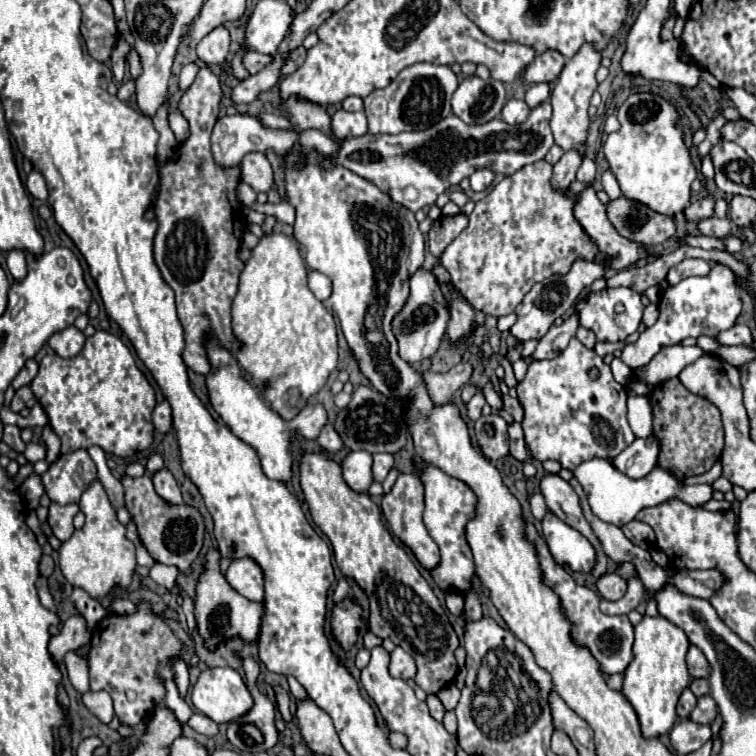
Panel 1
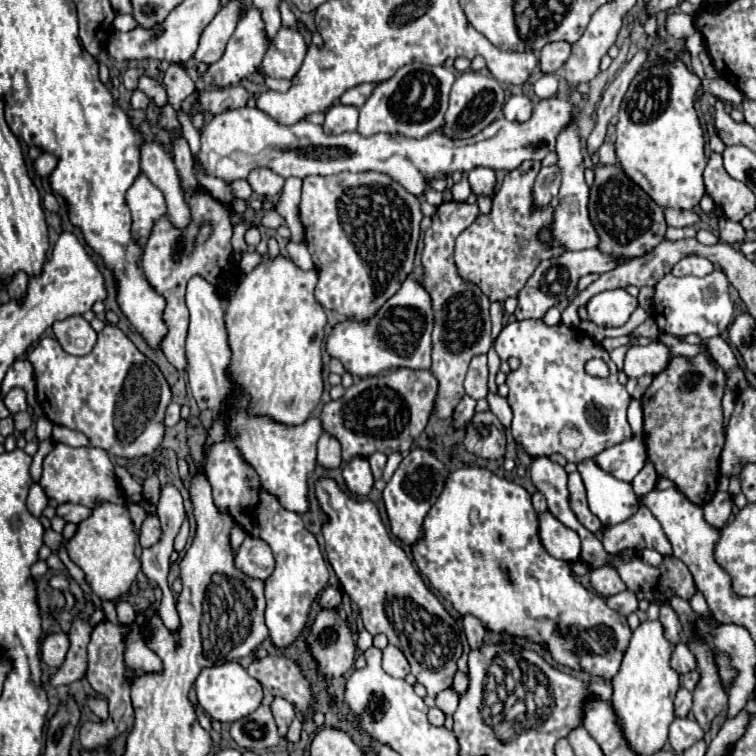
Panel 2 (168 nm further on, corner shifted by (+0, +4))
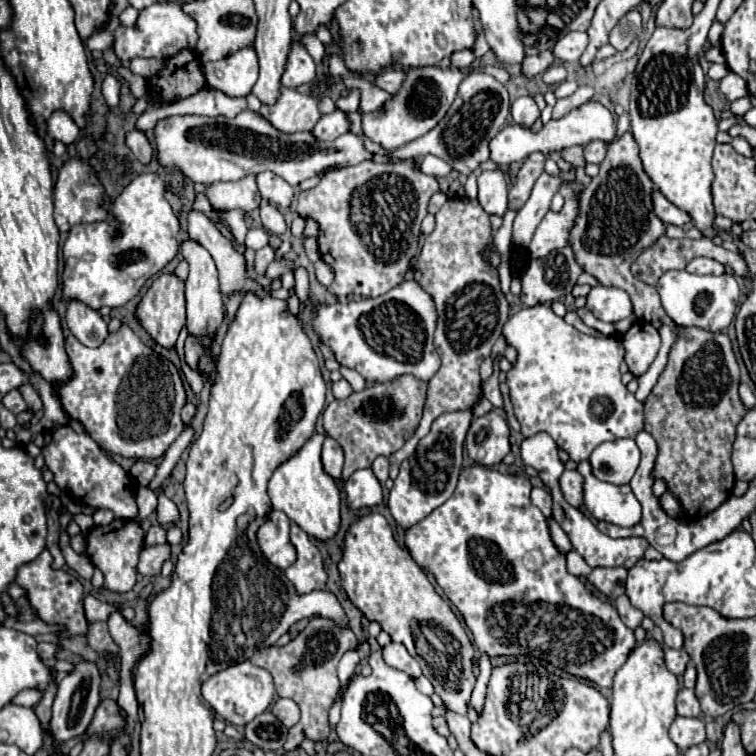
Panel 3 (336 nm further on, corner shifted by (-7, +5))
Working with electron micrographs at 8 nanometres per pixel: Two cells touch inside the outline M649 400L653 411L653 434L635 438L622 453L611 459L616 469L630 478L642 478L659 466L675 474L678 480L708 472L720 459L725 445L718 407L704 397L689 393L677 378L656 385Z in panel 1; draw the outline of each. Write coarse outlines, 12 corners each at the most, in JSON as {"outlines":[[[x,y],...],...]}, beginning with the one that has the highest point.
{"outlines":[[[677,378],[649,400],[659,467],[708,472],[725,445],[718,407]],[[656,436],[635,438],[612,463],[630,478],[659,466]]]}

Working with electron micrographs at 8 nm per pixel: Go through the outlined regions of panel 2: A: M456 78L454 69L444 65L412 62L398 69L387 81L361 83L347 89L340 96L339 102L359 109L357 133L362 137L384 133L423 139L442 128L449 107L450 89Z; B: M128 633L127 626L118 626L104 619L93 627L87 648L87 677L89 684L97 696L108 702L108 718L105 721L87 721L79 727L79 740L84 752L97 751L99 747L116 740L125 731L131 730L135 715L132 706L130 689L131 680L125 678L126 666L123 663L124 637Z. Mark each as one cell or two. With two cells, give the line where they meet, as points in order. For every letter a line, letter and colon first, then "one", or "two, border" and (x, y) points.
A: two, border (378, 83), (368, 96), (359, 109)
B: one

